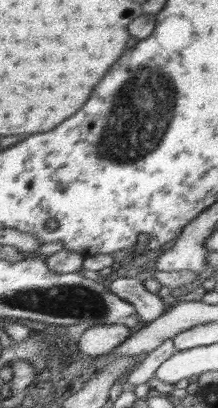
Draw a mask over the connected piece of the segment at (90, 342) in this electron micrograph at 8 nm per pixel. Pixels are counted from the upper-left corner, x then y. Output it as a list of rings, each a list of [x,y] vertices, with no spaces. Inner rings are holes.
[[[123,322],[88,327],[78,340],[78,348],[86,356],[99,357],[116,349],[131,334],[130,328]]]

